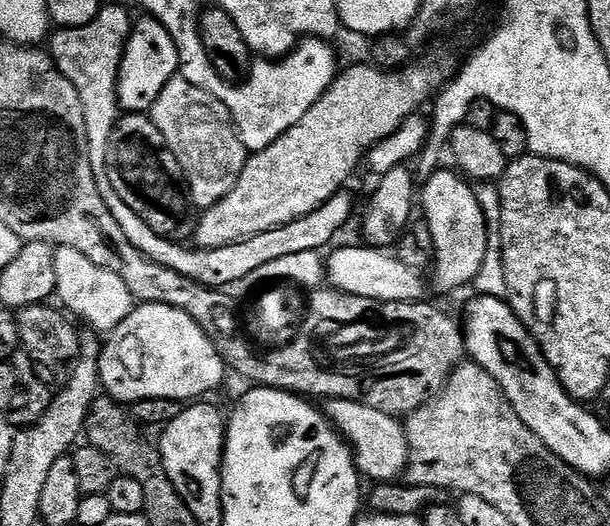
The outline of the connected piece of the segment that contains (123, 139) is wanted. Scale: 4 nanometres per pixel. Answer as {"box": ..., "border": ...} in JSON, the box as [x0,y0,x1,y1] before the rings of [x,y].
{"box":[106,113,198,243],"border":[[[123,113],[112,132],[112,140],[108,140],[106,153],[106,175],[112,180],[112,188],[116,188],[120,200],[152,228],[161,238],[172,242],[185,243],[193,239],[198,228],[196,207],[190,201],[190,191],[182,177],[182,169],[166,149],[164,136],[160,136],[160,128],[156,128],[154,119],[145,113]]]}

